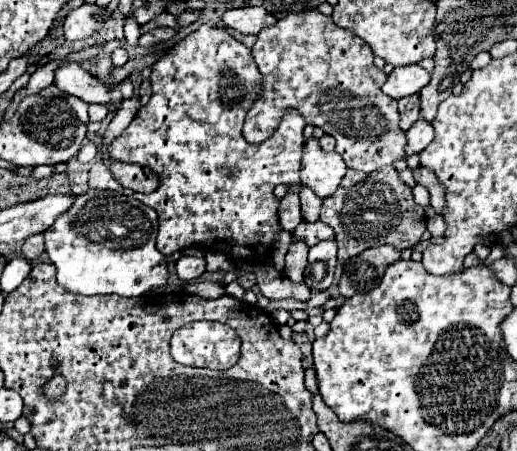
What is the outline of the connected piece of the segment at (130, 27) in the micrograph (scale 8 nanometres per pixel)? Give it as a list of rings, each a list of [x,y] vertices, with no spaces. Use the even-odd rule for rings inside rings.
[[[132,18],[126,19],[124,24],[124,34],[130,46],[137,46],[139,37],[141,36],[140,25]]]

